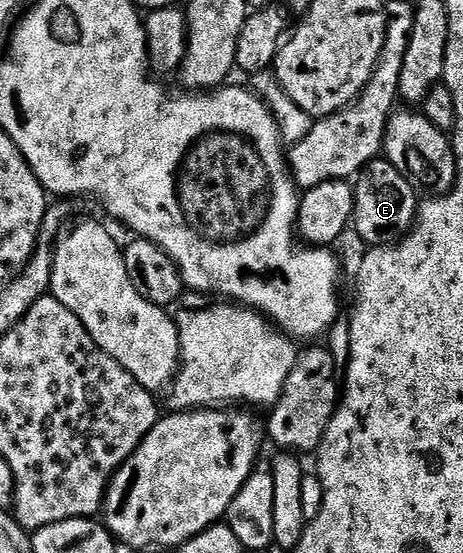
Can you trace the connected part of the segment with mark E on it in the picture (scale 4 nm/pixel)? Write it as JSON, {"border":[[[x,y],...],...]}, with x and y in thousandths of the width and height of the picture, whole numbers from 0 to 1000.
{"border":[[[834,289],[799,293],[786,307],[775,309],[762,329],[767,345],[767,385],[762,389],[762,416],[775,421],[795,447],[832,445],[873,429],[896,401],[901,378],[901,347]]]}

